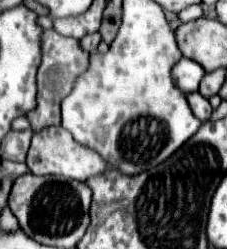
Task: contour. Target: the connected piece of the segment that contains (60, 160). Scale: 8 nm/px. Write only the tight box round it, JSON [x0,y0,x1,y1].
[27,127,107,181]

